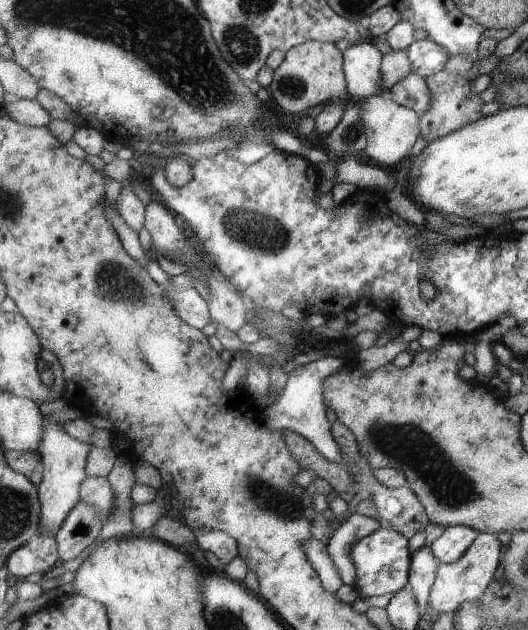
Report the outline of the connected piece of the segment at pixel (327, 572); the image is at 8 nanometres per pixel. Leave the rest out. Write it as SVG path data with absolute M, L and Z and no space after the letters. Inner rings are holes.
M314 536L309 539L303 539L305 541L305 553L309 557L313 567L316 569L319 579L323 583L323 587L331 593L335 593L343 587L344 582L341 579L341 573L335 565L335 561L331 559L331 550L329 544L323 543Z

